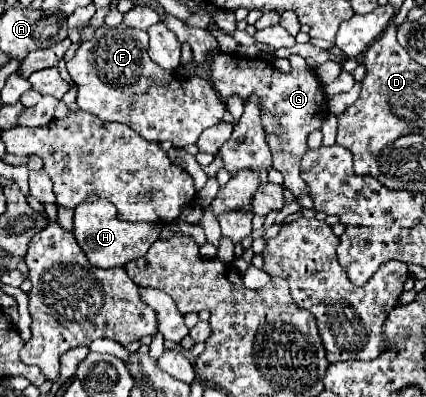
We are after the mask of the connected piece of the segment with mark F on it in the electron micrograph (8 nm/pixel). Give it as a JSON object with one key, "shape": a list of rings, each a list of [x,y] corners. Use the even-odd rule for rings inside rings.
{"shape":[[[106,24],[100,26],[92,40],[86,40],[76,50],[74,58],[66,64],[68,74],[78,86],[78,106],[84,112],[90,112],[98,116],[104,122],[122,122],[136,130],[142,138],[152,142],[164,142],[170,140],[176,148],[184,148],[188,144],[196,144],[202,130],[214,126],[220,122],[222,114],[226,112],[220,96],[216,94],[214,86],[200,76],[194,78],[178,78],[172,70],[162,70],[158,64],[154,64],[148,56],[148,34],[136,28],[130,28],[126,24],[118,24],[114,28],[108,28]],[[154,74],[168,74],[168,84],[154,82]]]}

